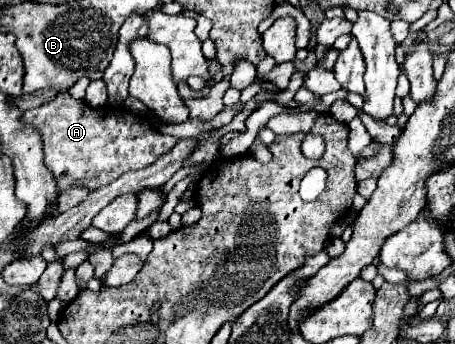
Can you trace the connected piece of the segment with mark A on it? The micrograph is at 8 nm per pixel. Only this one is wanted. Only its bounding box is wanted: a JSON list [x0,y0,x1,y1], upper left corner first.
[23,92,179,190]

